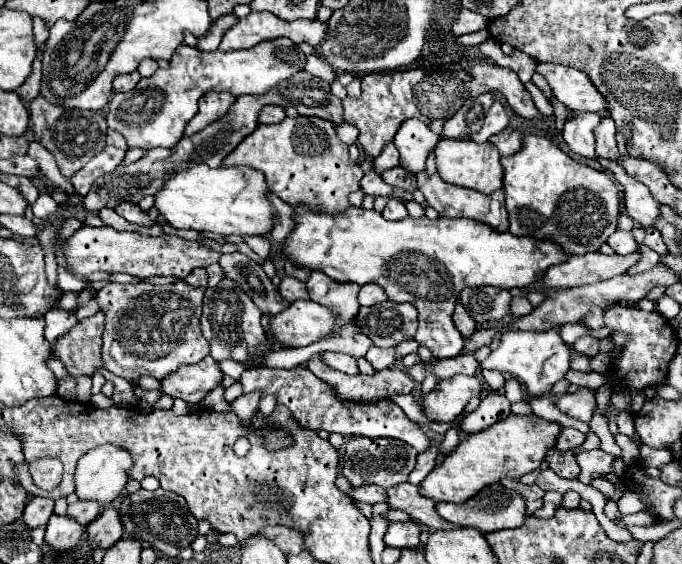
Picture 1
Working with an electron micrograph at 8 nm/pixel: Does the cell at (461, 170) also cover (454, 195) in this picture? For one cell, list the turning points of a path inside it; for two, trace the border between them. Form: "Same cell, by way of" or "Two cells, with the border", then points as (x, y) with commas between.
Two cells, with the border (436, 171), (449, 184), (472, 188), (483, 194), (492, 194), (502, 189)

